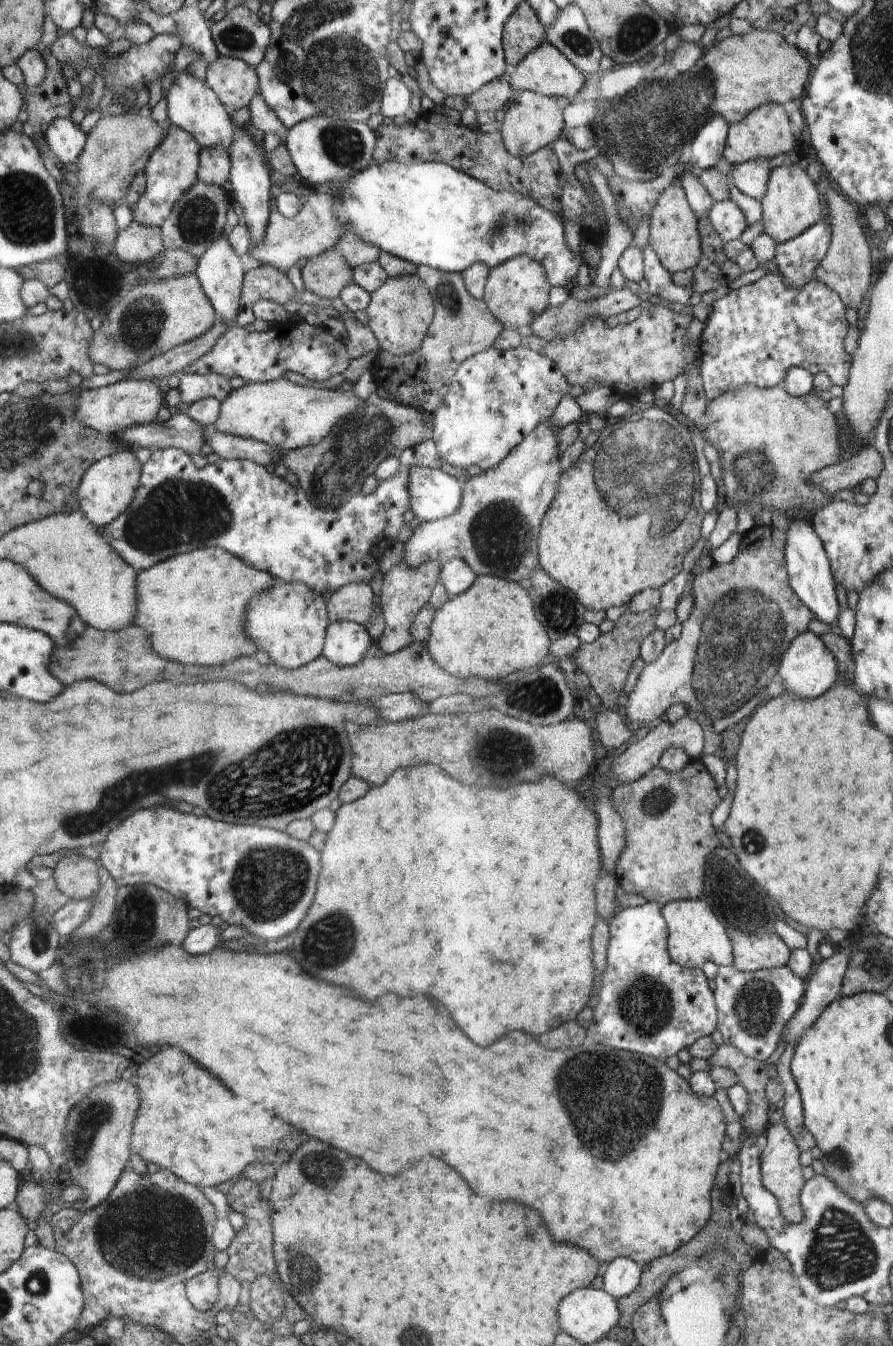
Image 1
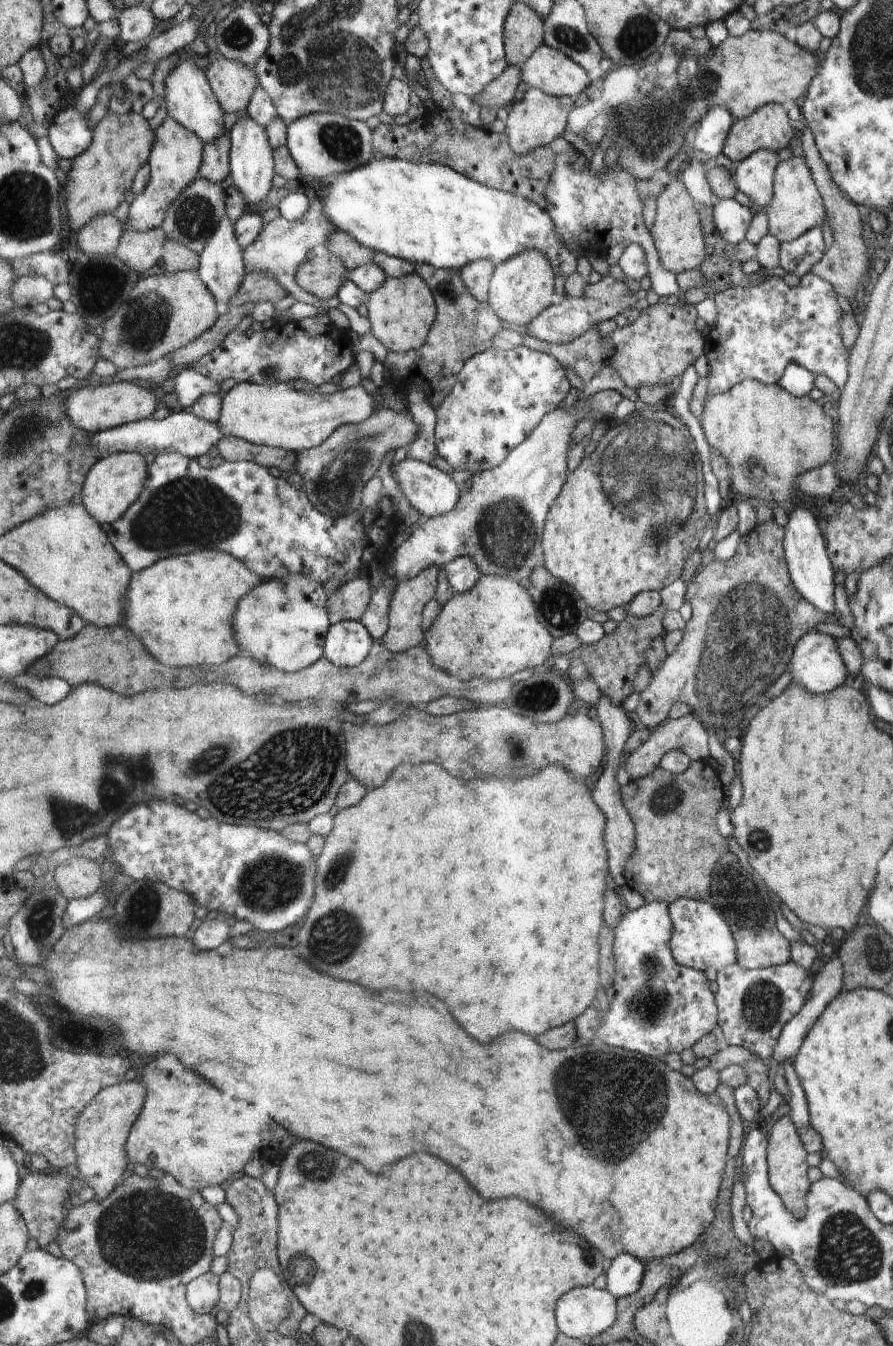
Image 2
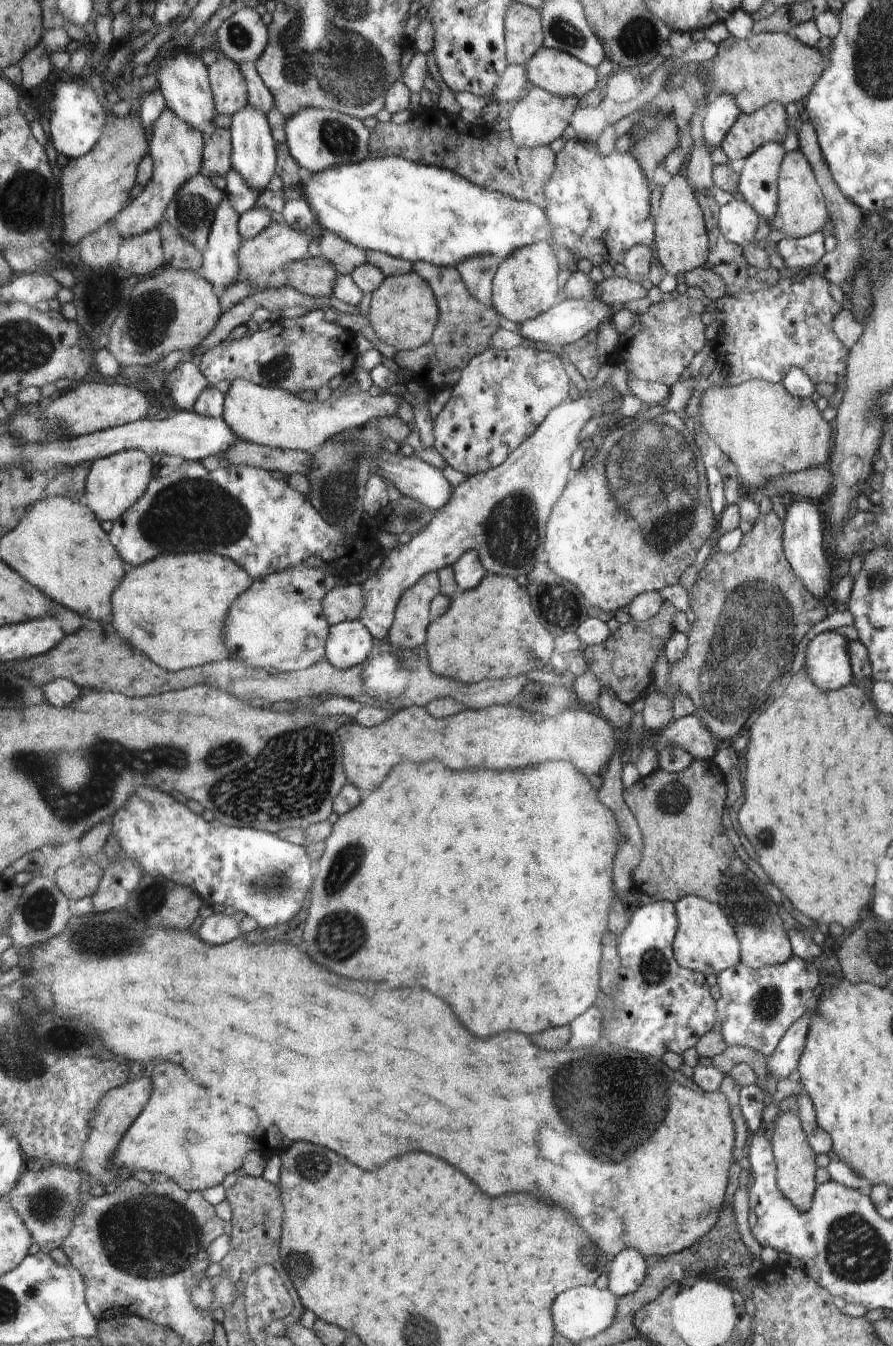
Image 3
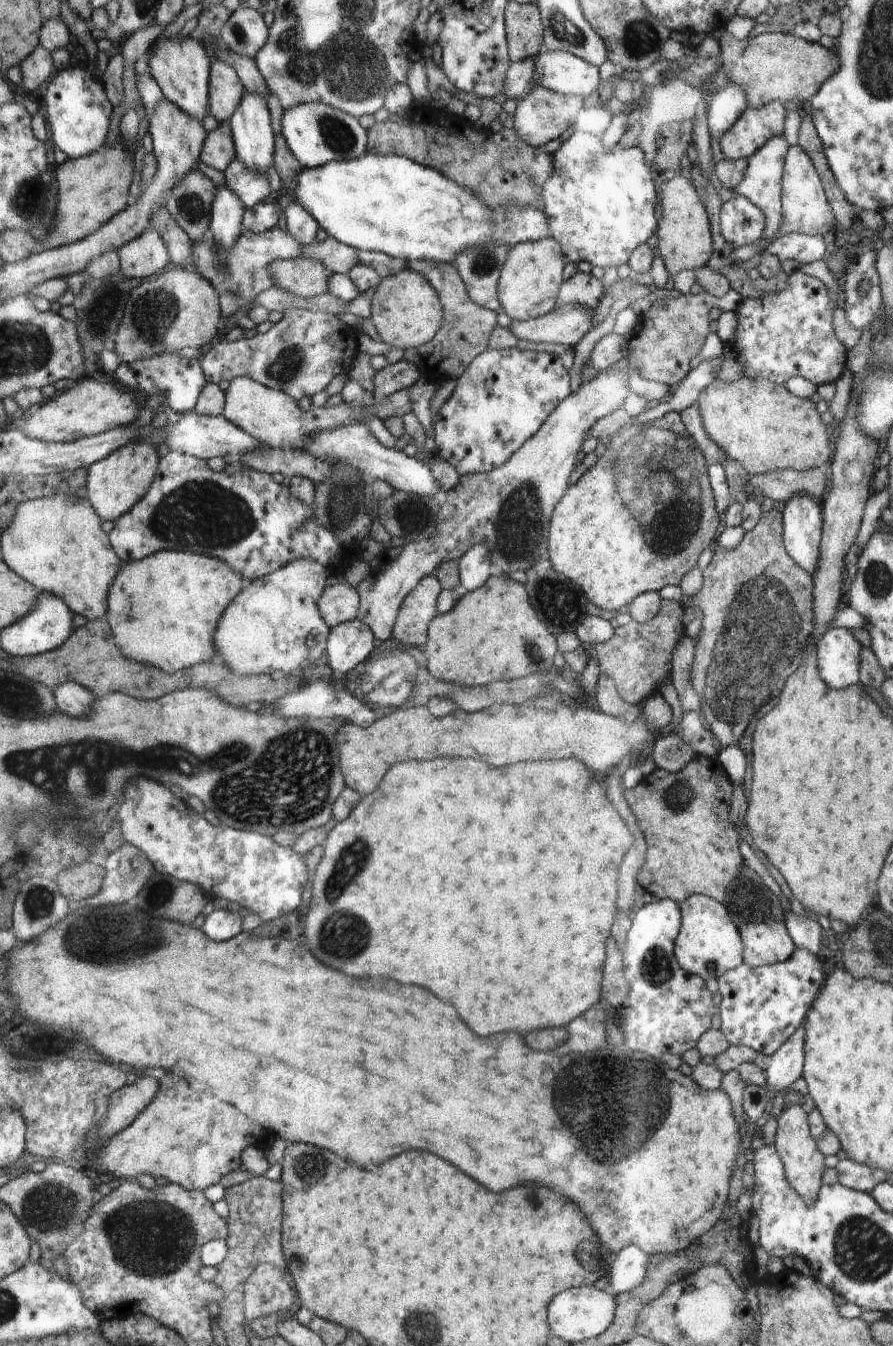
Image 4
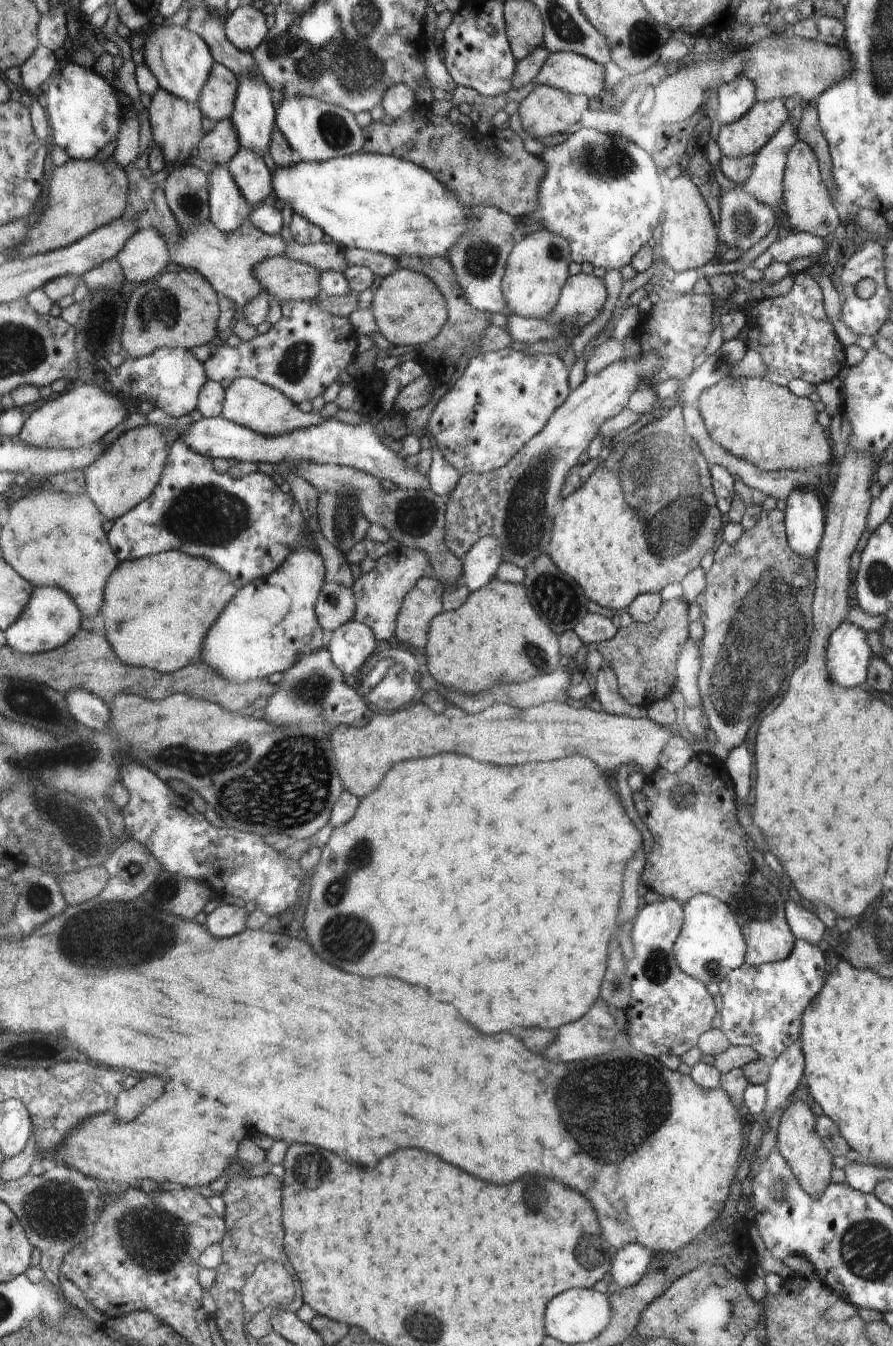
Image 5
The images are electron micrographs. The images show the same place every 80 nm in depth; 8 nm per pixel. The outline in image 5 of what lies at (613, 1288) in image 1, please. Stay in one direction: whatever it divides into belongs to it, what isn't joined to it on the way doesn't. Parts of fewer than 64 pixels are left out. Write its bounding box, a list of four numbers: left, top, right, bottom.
[612,1243,653,1291]

